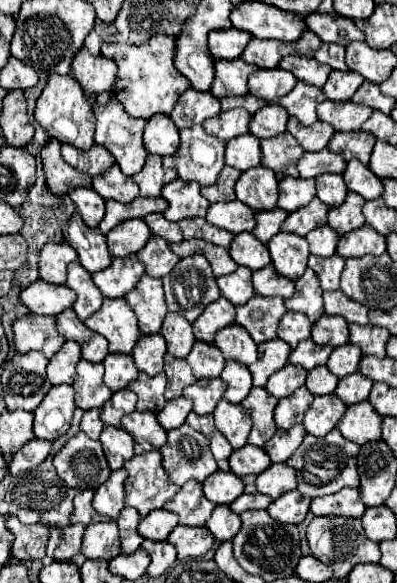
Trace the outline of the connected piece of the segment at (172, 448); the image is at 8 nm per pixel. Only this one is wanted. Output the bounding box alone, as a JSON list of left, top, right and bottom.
[159,424,217,486]

